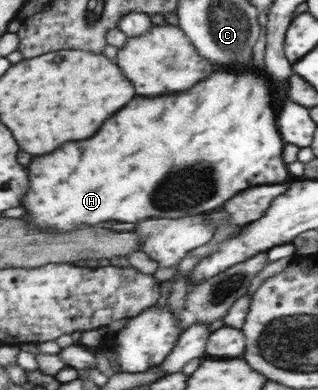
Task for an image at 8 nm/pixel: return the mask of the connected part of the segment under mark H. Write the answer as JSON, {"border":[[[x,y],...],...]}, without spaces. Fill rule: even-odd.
{"border":[[[228,68],[215,69],[204,81],[198,85],[198,89],[190,89],[190,93],[174,92],[174,95],[166,97],[136,97],[122,113],[116,113],[106,121],[106,125],[98,131],[98,135],[86,139],[86,141],[74,141],[62,145],[62,149],[34,159],[34,163],[28,167],[30,169],[30,193],[26,195],[24,207],[32,215],[30,219],[40,227],[40,229],[54,229],[54,231],[70,231],[76,229],[78,225],[90,223],[98,225],[104,221],[124,221],[124,223],[138,223],[148,217],[188,217],[188,215],[200,215],[204,211],[212,211],[232,199],[237,193],[244,192],[245,189],[259,185],[281,184],[292,179],[290,171],[286,169],[284,163],[284,140],[281,130],[276,127],[276,109],[274,109],[274,91],[270,81],[266,79],[266,74],[258,73],[256,69],[244,72],[233,72]]]}

